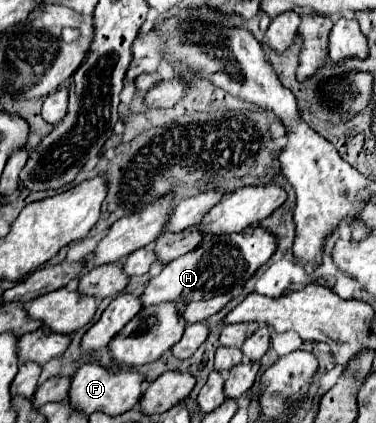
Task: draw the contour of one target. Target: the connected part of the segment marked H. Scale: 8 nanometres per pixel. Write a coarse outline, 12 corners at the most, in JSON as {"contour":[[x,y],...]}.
{"contour":[[258,225],[168,263],[144,307],[240,289],[274,255]]}

